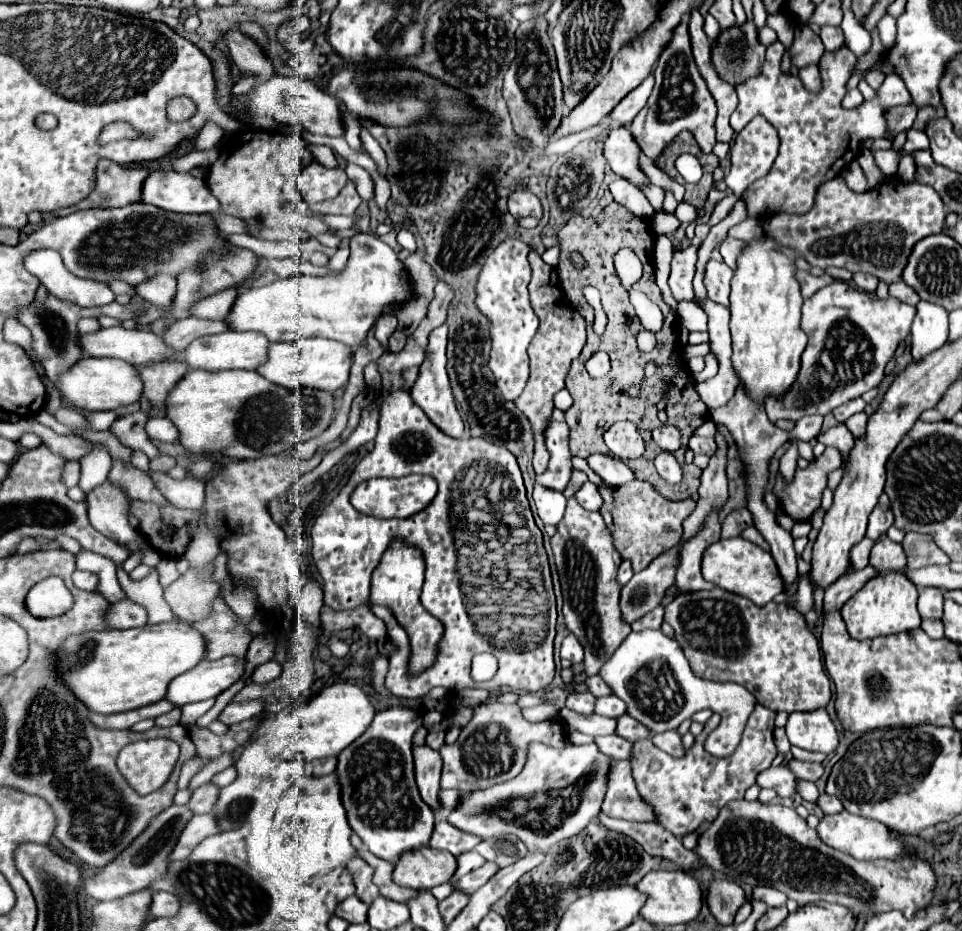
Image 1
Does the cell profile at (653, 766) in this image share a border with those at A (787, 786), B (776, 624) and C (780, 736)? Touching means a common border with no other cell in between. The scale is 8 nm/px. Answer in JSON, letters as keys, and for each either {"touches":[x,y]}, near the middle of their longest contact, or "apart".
{"A":{"touches":[760,772]},"B":{"touches":[766,706]},"C":{"touches":[774,741]}}

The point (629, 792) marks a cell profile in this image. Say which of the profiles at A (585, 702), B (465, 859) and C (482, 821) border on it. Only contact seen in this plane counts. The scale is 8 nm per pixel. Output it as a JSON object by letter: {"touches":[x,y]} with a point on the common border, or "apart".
{"A":"apart","B":"apart","C":{"touches":[606,785]}}

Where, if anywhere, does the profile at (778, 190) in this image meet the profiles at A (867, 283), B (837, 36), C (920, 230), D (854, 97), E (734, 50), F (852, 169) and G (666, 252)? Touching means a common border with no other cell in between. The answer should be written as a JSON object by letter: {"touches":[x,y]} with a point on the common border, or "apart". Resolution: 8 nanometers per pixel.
{"A":"apart","B":{"touches":[835,49]},"C":{"touches":[813,201]},"D":{"touches":[848,109]},"E":{"touches":[757,73]},"F":{"touches":[846,164]},"G":"apart"}

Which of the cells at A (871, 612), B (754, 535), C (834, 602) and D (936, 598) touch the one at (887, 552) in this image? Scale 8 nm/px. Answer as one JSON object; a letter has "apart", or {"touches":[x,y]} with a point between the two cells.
{"A":{"touches":[889,572]},"B":"apart","C":{"touches":[873,568]},"D":"apart"}

